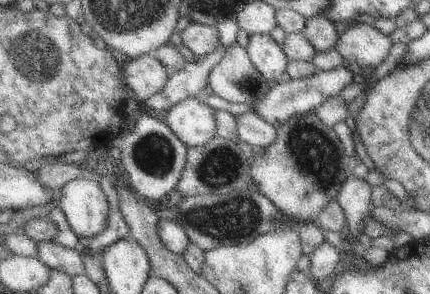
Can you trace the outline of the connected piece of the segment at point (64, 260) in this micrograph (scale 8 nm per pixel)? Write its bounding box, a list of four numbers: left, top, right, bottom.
[37,241,84,278]

